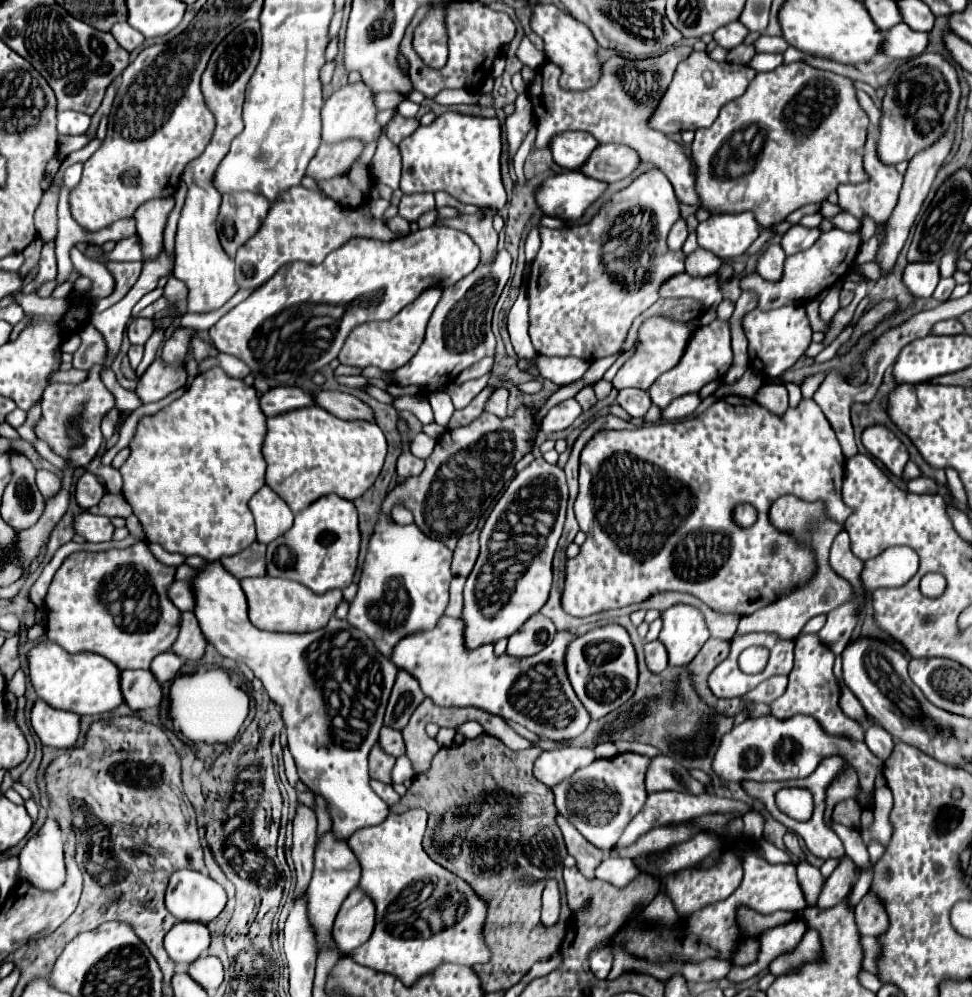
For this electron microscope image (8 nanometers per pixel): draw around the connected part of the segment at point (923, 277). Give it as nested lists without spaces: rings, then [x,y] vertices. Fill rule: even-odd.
[[[909,263],[903,273],[903,283],[913,297],[931,297],[939,281],[939,267],[935,263]]]

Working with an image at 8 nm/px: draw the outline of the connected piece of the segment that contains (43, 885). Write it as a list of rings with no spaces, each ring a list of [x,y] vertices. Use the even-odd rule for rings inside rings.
[[[47,817],[43,827],[29,837],[19,853],[21,879],[31,881],[39,889],[57,889],[63,885],[63,831],[55,819]]]

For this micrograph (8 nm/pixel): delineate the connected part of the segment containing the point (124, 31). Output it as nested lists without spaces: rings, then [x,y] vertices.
[[[119,23],[119,25],[115,25],[115,27],[111,29],[111,35],[113,35],[115,41],[117,41],[123,49],[127,49],[127,51],[133,51],[133,49],[141,47],[143,41],[145,41],[145,37],[143,37],[139,31],[131,29],[129,23]]]

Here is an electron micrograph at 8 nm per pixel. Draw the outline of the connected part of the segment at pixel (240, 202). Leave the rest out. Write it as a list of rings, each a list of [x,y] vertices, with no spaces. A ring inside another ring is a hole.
[[[253,193],[223,195],[217,227],[221,245],[231,259],[235,259],[237,249],[257,233],[269,207],[271,205],[265,197]]]

